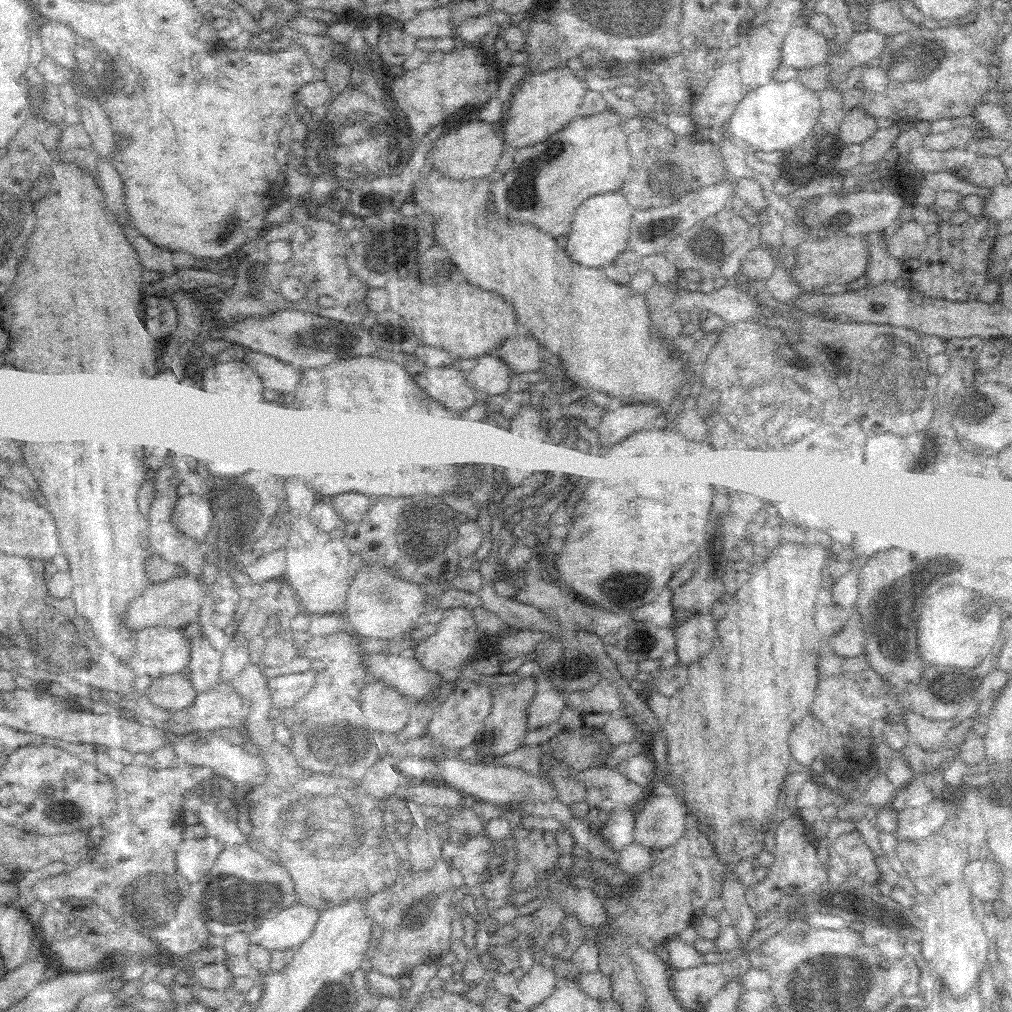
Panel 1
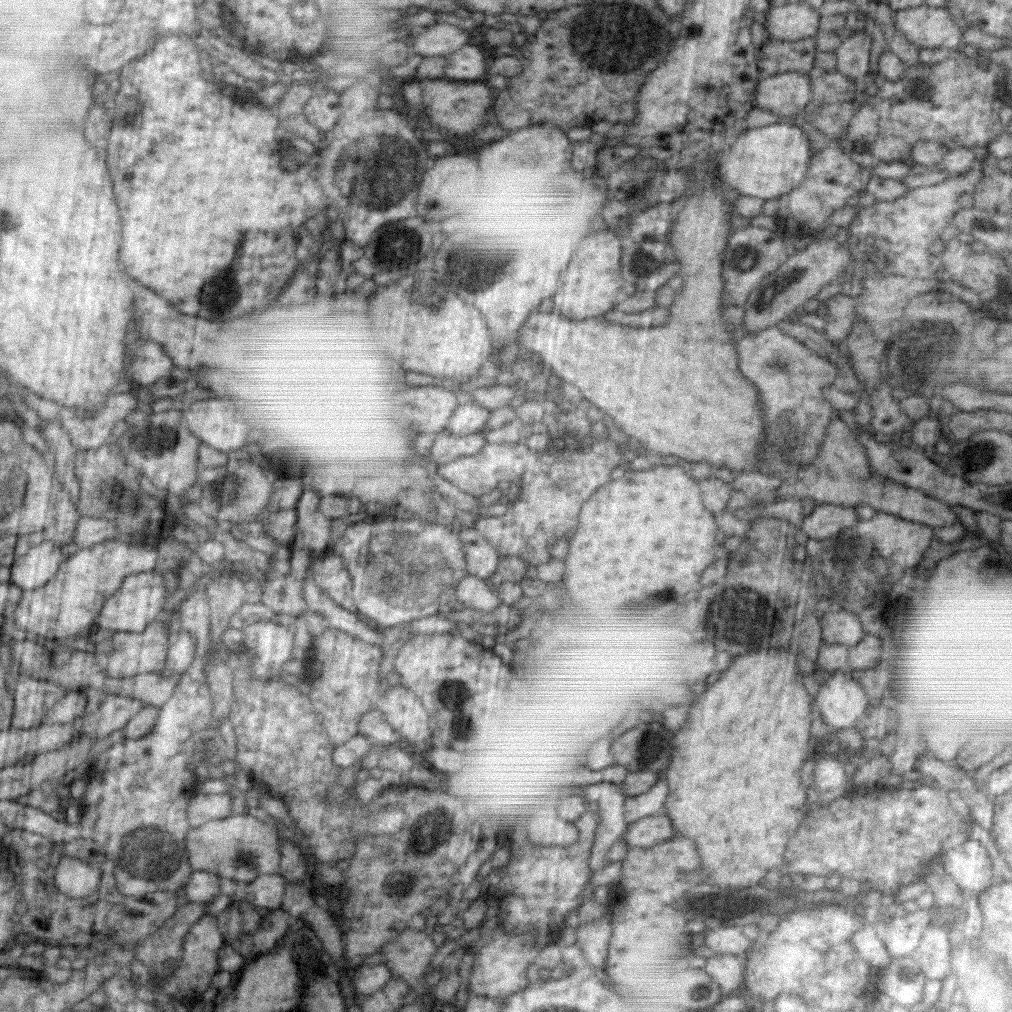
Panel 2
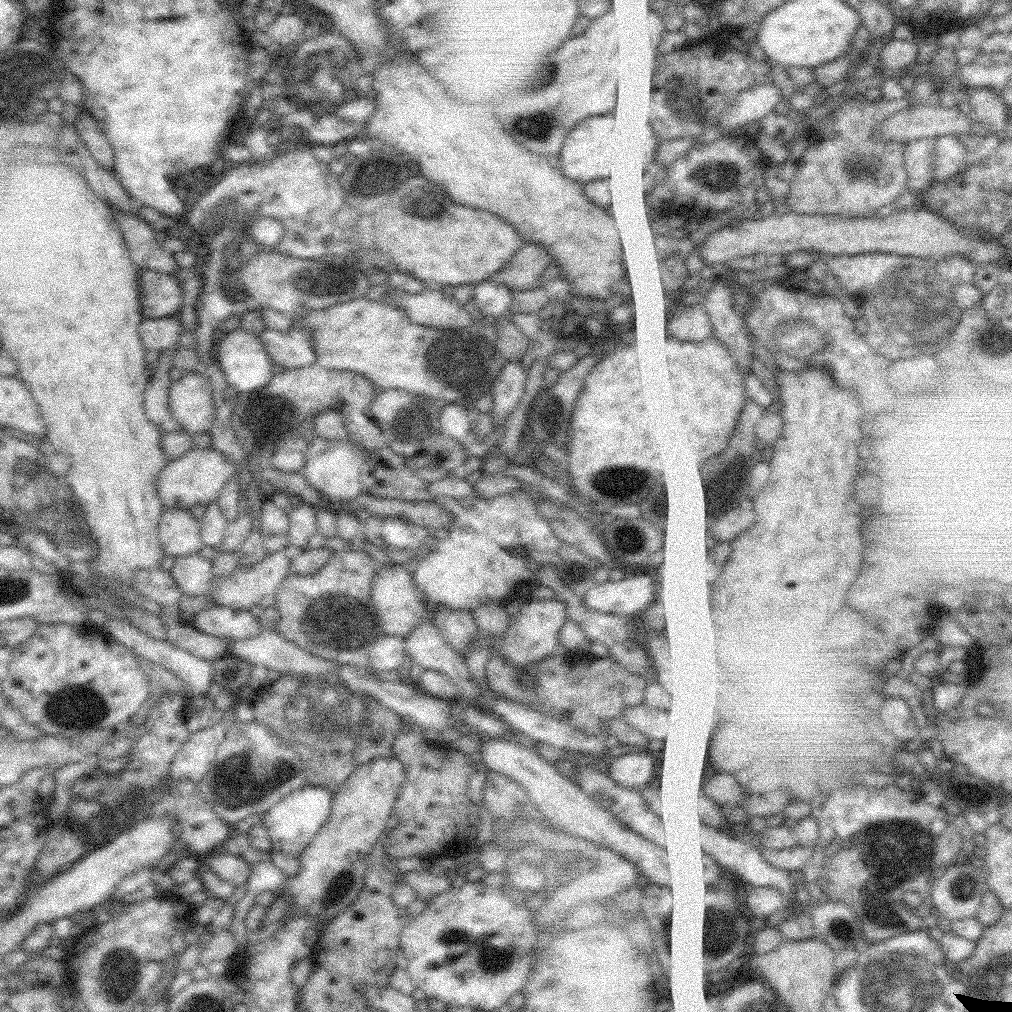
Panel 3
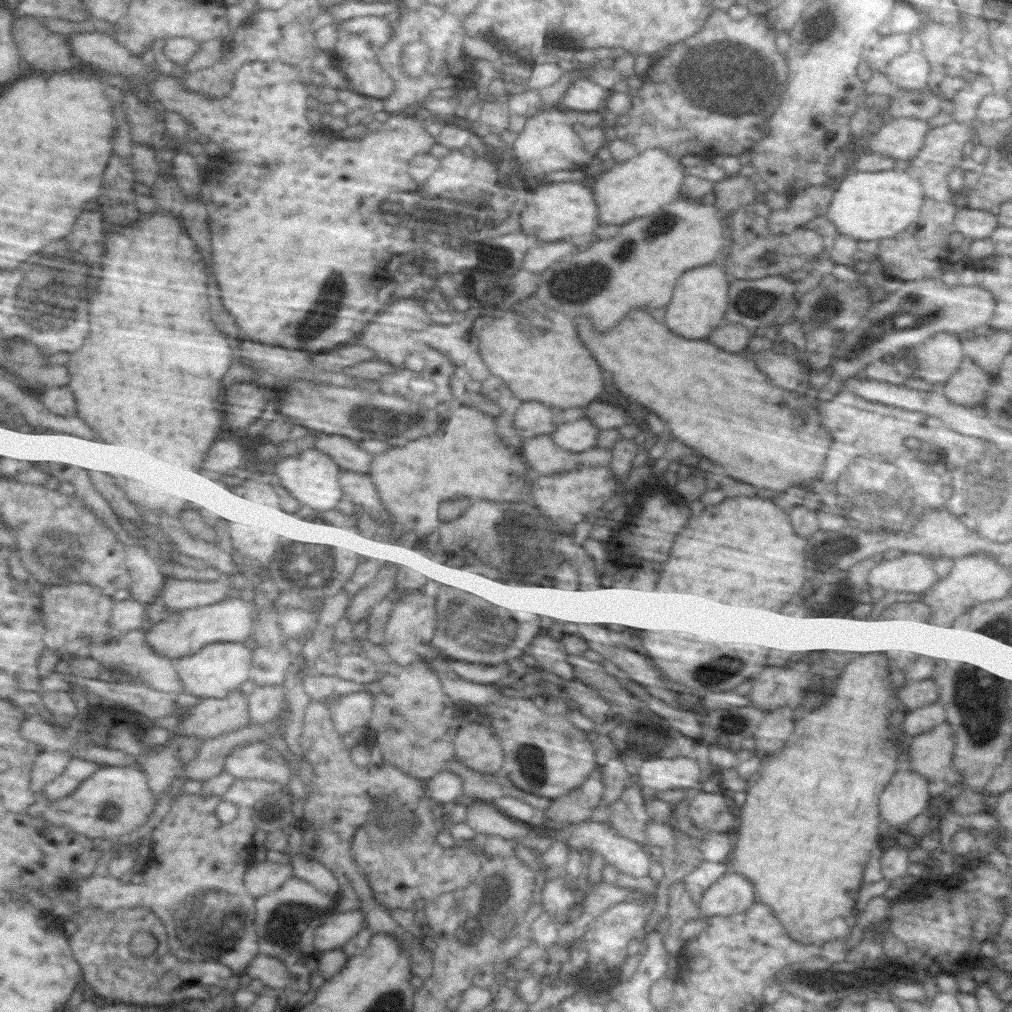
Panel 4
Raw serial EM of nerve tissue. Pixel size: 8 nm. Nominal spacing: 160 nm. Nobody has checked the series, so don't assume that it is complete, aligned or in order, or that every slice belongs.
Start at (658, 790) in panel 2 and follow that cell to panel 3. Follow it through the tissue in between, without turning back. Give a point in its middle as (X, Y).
(631, 771)

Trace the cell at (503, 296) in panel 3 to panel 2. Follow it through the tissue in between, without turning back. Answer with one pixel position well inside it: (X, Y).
(470, 417)

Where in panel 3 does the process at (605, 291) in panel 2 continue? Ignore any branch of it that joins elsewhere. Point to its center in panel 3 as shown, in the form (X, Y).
(598, 148)

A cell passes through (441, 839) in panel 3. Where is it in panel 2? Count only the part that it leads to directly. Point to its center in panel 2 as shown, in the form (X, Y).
(387, 889)

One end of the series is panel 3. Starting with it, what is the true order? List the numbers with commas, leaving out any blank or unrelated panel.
3, 1, 4, 2

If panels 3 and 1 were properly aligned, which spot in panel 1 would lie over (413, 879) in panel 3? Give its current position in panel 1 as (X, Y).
(400, 993)

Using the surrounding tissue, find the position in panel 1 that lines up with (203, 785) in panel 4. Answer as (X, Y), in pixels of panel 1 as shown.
(140, 765)

